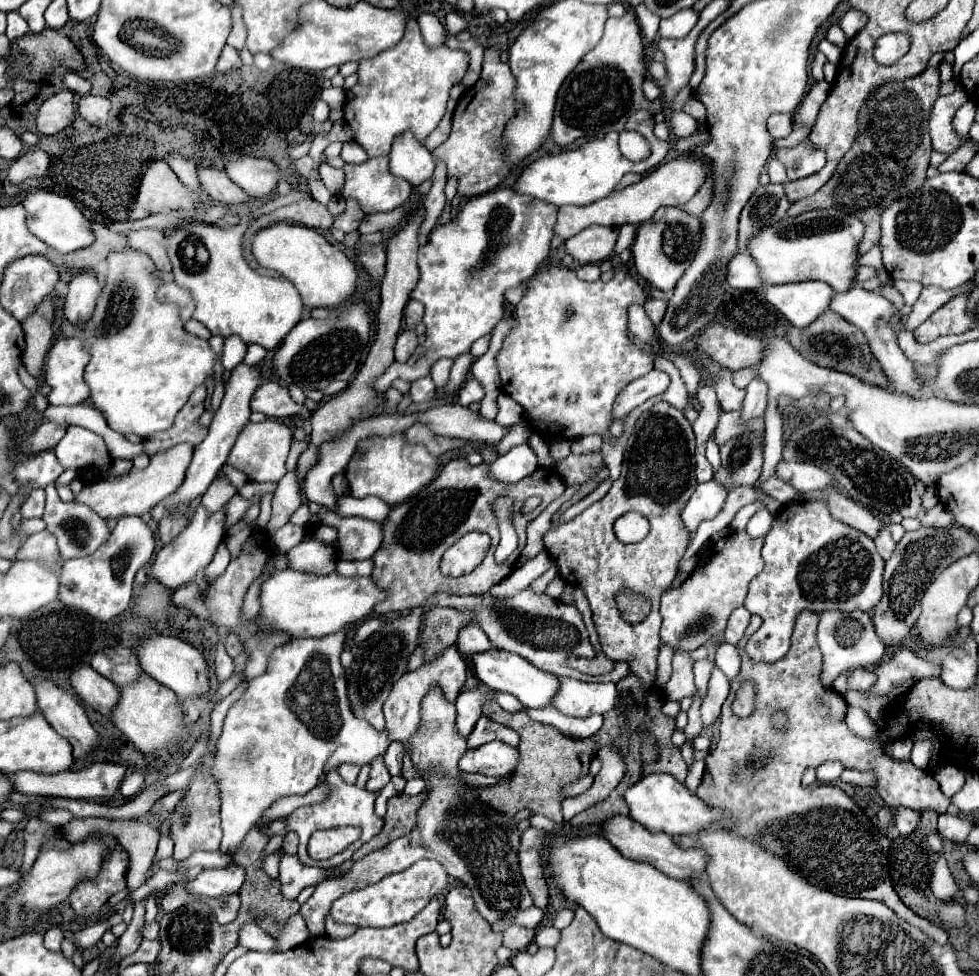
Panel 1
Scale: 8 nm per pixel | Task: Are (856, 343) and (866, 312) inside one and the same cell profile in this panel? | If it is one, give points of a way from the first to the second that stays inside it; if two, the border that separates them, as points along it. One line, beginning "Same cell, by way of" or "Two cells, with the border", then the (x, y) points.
Two cells, with the border (829, 308), (843, 317), (847, 323), (856, 325), (863, 331), (870, 344), (870, 352), (879, 362), (882, 374), (888, 379), (889, 388)

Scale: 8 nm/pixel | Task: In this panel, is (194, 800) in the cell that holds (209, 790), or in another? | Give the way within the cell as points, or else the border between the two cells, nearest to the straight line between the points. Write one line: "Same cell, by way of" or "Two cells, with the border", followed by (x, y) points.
Same cell, by way of (207, 804)

